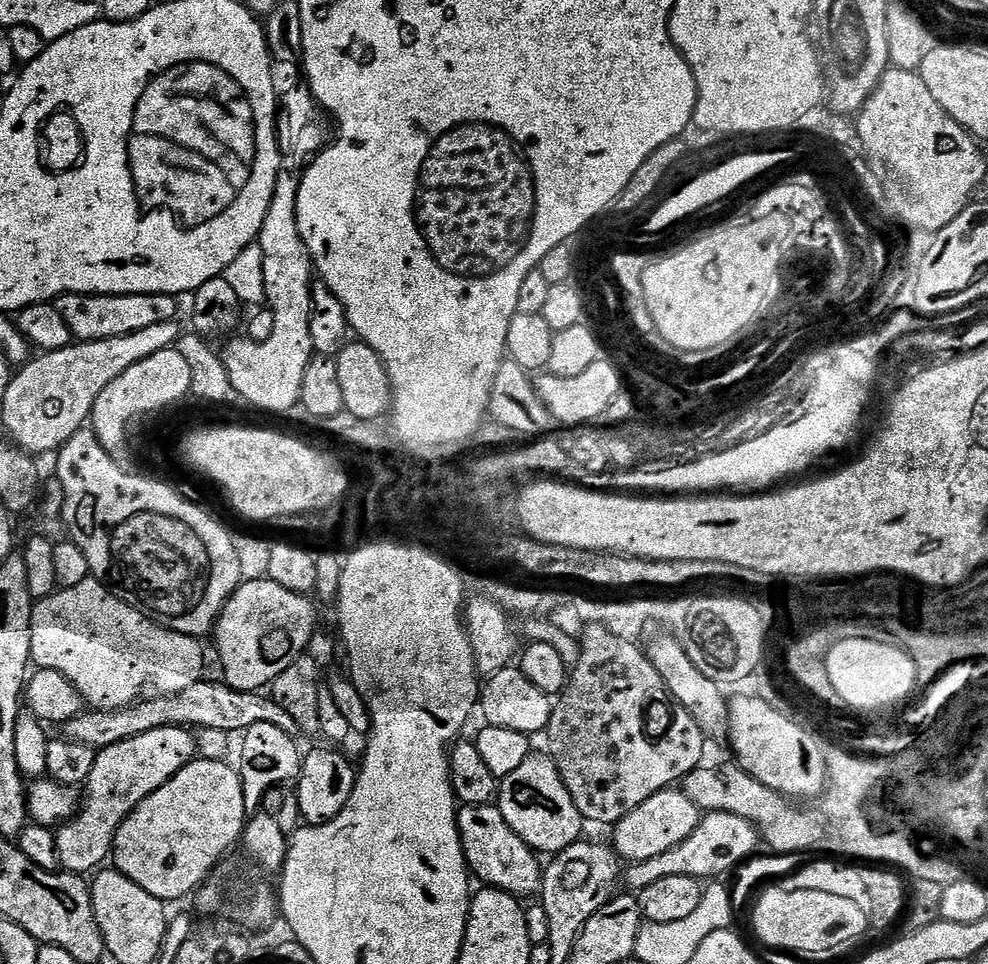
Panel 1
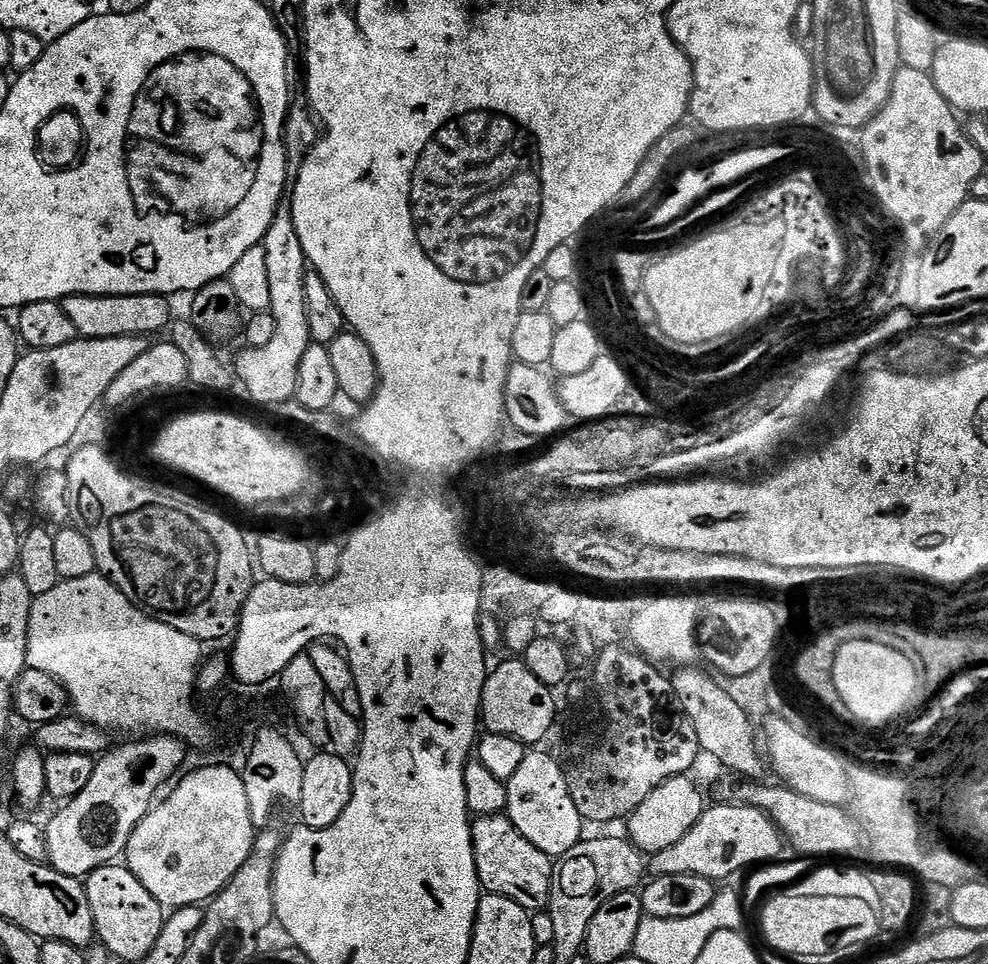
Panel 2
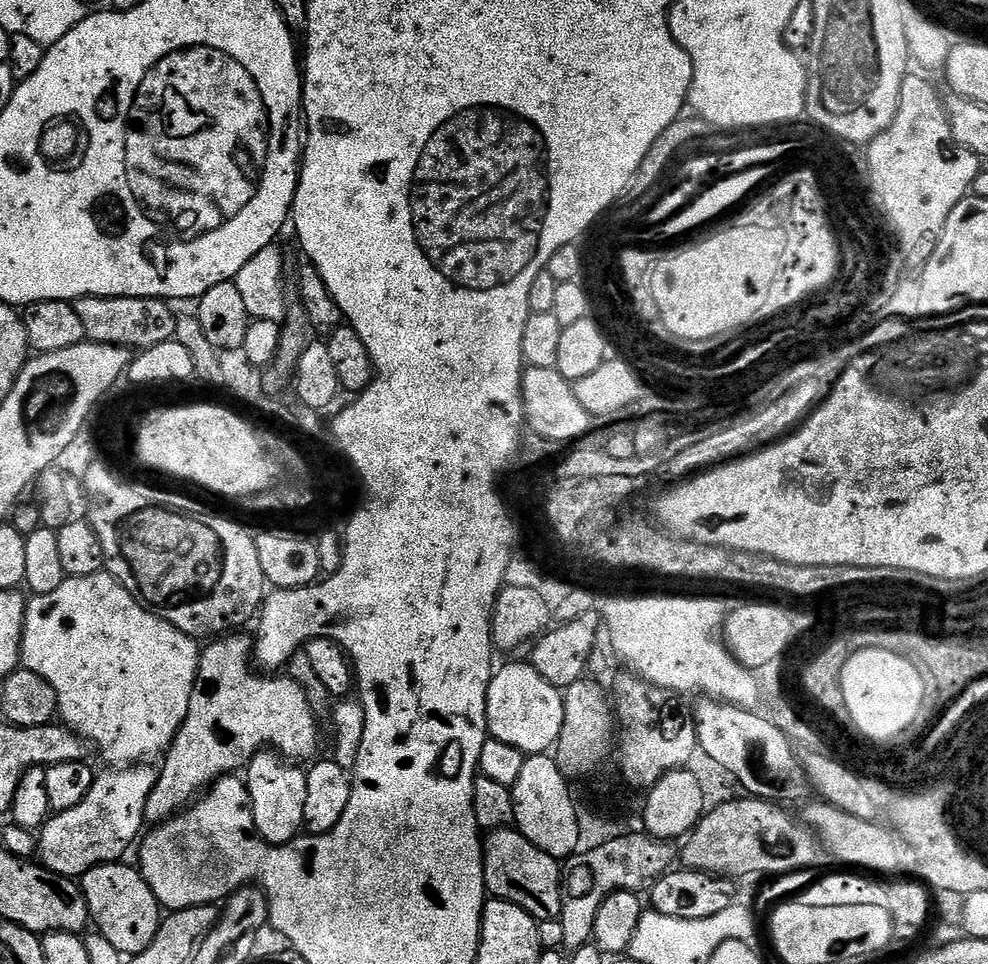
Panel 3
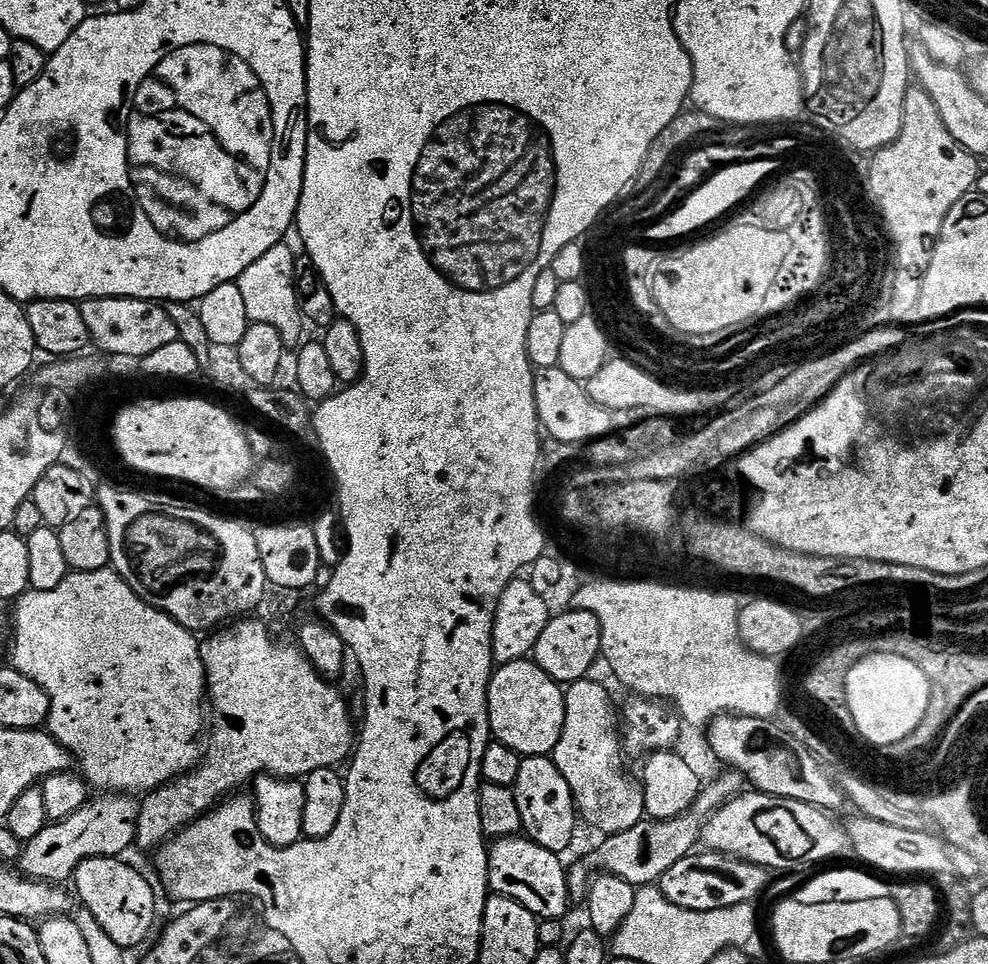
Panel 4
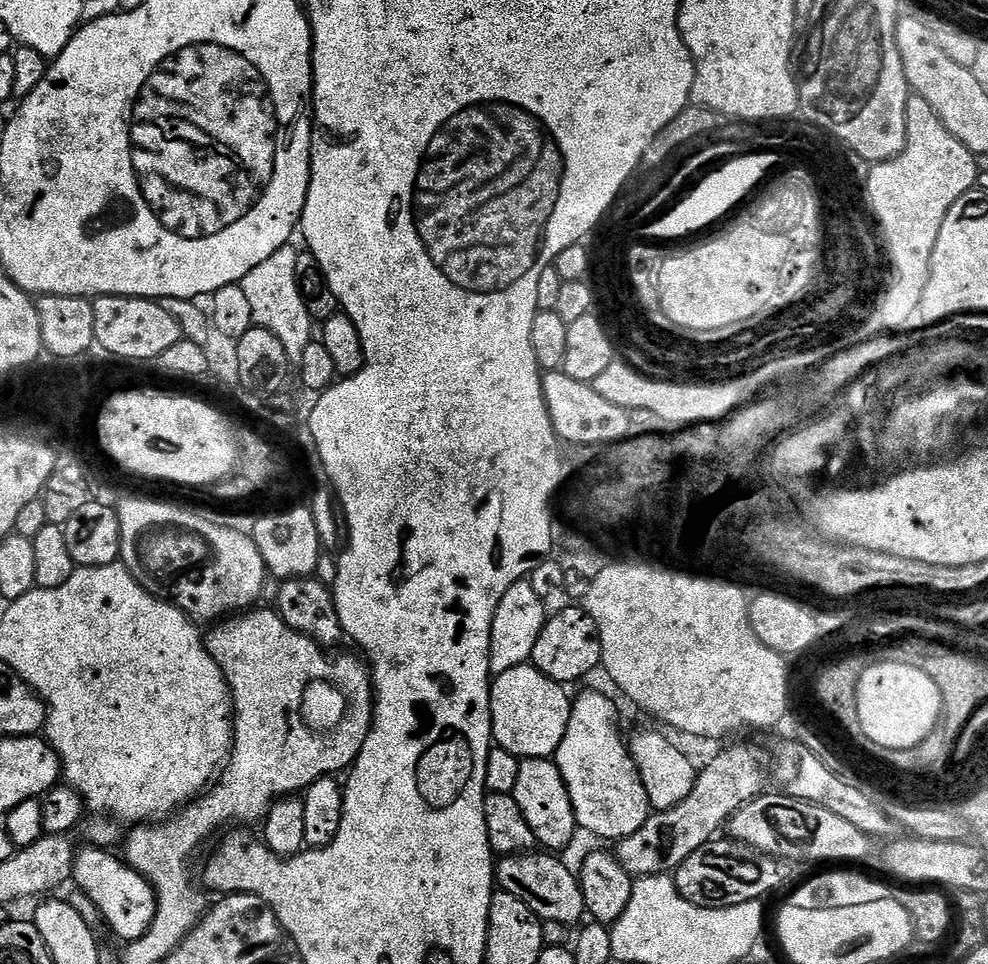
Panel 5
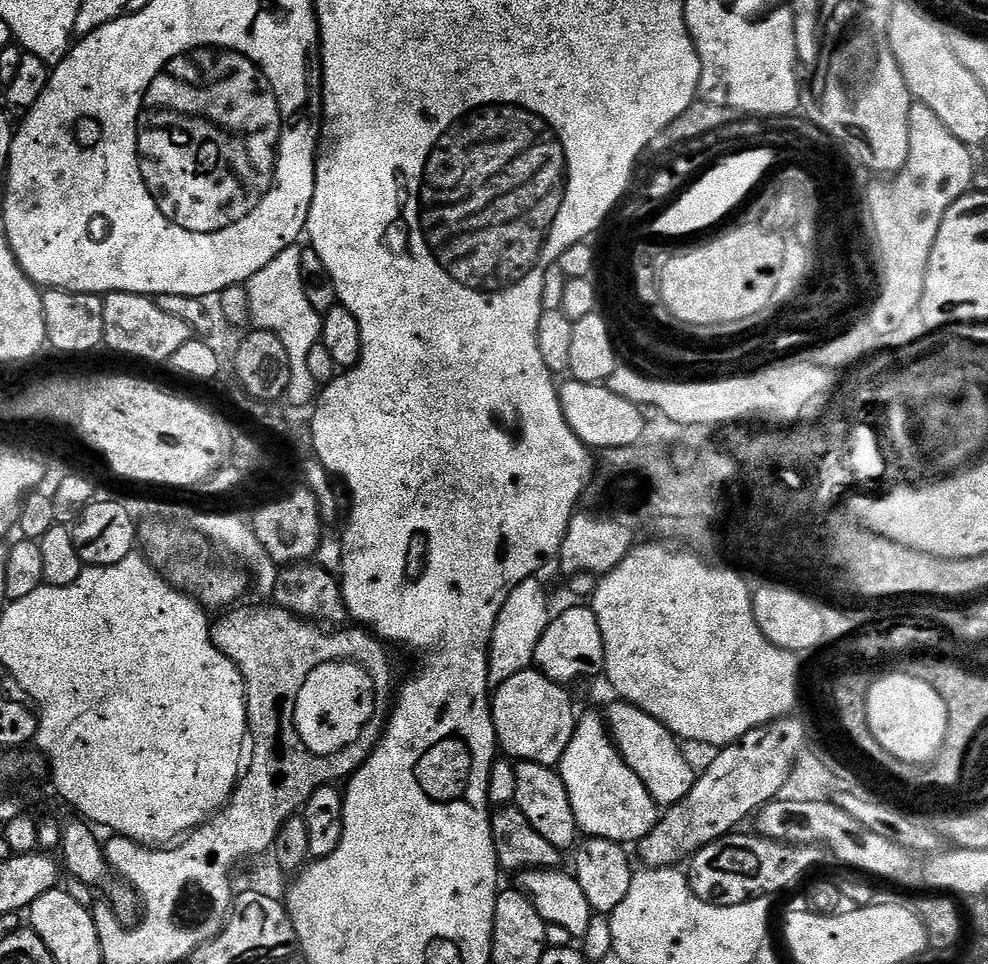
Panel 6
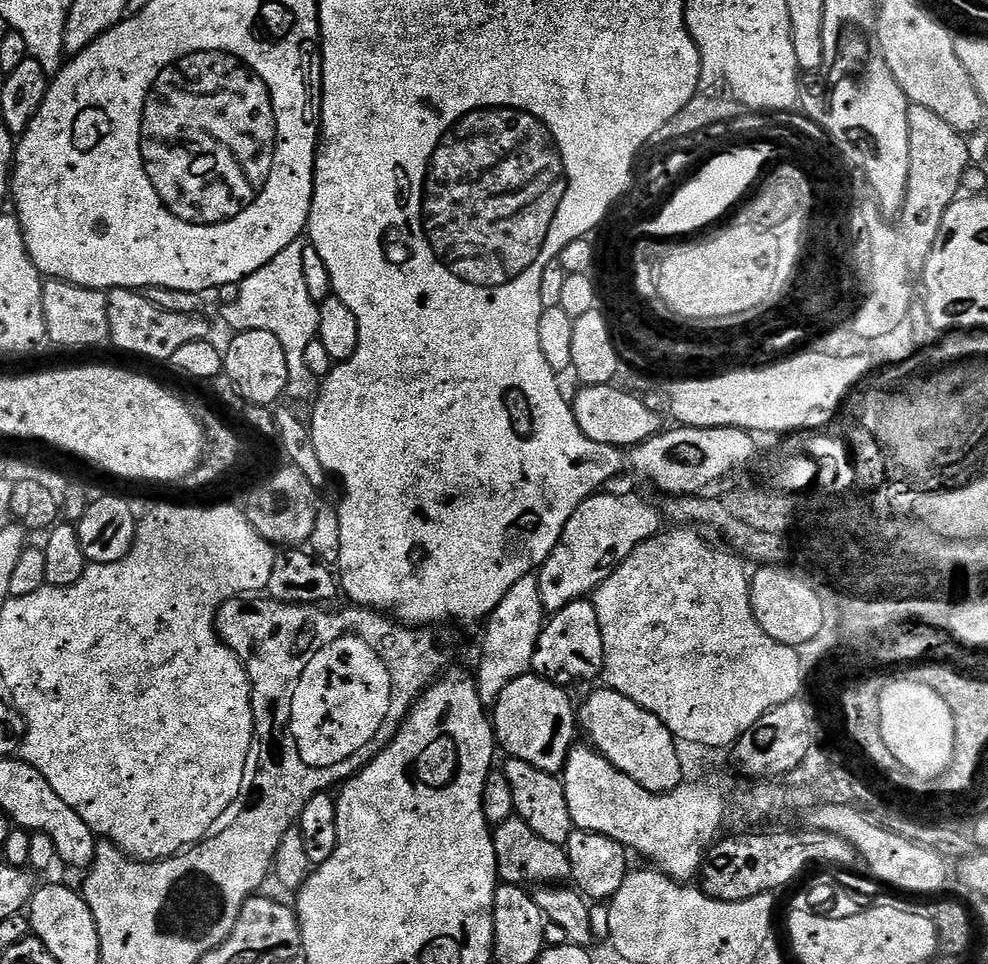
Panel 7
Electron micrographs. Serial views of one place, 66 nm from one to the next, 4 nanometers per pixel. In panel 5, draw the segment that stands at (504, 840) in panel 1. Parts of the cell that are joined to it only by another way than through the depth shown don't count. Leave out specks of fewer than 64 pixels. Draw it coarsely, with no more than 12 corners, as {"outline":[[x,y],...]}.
{"outline":[[550,852],[503,857],[499,887],[541,921],[585,917],[577,875]]}

